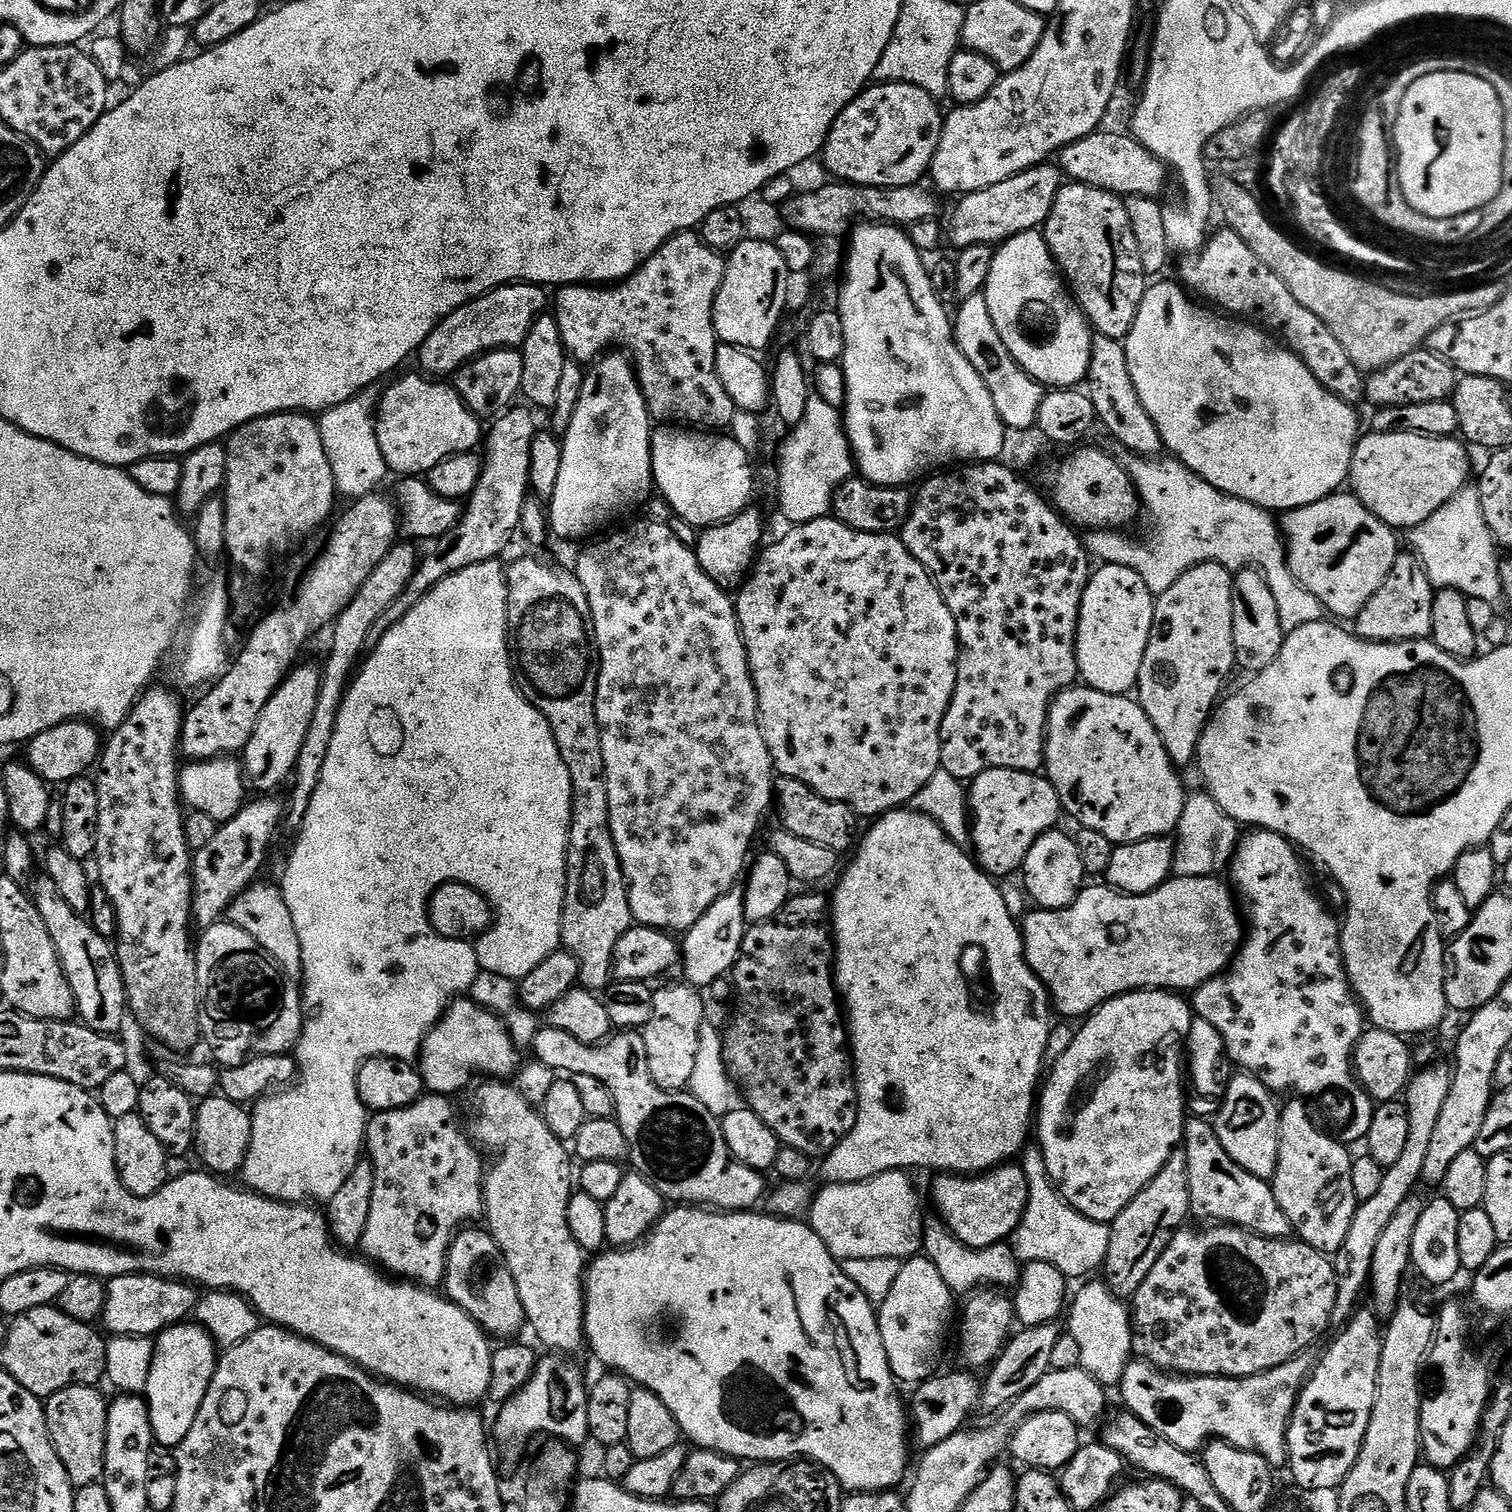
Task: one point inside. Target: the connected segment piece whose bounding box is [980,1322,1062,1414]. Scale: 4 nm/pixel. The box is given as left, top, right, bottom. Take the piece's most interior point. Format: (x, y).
(1026, 1357)

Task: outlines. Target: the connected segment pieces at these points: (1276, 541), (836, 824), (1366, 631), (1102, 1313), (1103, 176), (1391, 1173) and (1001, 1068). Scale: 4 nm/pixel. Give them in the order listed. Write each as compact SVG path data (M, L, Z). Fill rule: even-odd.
M1132 458L1127 461L1126 467L1129 476L1132 477L1132 485L1140 496L1143 511L1148 512L1152 519L1152 537L1148 544L1139 544L1136 540L1124 536L1120 530L1092 530L1087 533L1086 547L1093 557L1100 559L1101 565L1113 564L1114 566L1126 566L1146 582L1153 597L1161 596L1186 570L1190 570L1199 564L1221 564L1223 568L1235 574L1243 568L1254 568L1260 572L1270 586L1274 594L1274 602L1278 602L1278 618L1282 622L1282 630L1285 634L1298 630L1298 626L1310 626L1310 622L1318 622L1325 619L1326 613L1322 602L1314 598L1314 594L1307 592L1298 581L1288 565L1288 549L1282 535L1281 525L1273 513L1260 508L1257 504L1251 504L1245 500L1239 500L1219 492L1210 482L1206 482L1198 474L1194 474L1184 464L1175 458Z
M780 778L775 781L775 812L777 818L780 819L779 827L785 828L790 834L798 834L798 838L806 838L806 842L818 842L818 846L826 846L837 854L844 854L848 847L851 849L857 839L858 817L850 806L822 798L822 794L810 790L810 786L797 780ZM852 839L854 839L853 844Z
M1397 555L1390 574L1386 574L1386 582L1378 586L1378 594L1374 594L1374 598L1370 598L1370 602L1366 602L1364 609L1356 615L1355 635L1372 640L1375 644L1427 640L1431 637L1436 592L1415 555L1407 555Z
M1097 1282L1084 1288L1084 1332L1075 1333L1082 1350L1080 1367L1089 1372L1100 1384L1119 1385L1128 1361L1133 1359L1132 1318L1125 1301L1119 1300L1107 1284Z
M1097 130L1090 133L1086 138L1074 142L1070 146L1061 148L1058 153L1058 167L1069 181L1077 184L1089 184L1095 188L1105 188L1107 192L1112 192L1118 197L1126 196L1154 196L1159 197L1160 191L1168 184L1170 180L1169 169L1157 158L1150 150L1146 150L1137 142L1135 136L1120 132L1104 132Z
M1433 1062L1421 1067L1409 1080L1402 1097L1402 1103L1408 1107L1410 1131L1406 1133L1406 1147L1394 1166L1384 1169L1382 1187L1370 1198L1359 1201L1354 1214L1354 1222L1350 1222L1350 1231L1346 1234L1346 1242L1334 1254L1336 1269L1336 1305L1332 1311L1332 1324L1343 1326L1356 1315L1360 1295L1365 1295L1372 1278L1374 1266L1374 1250L1382 1239L1390 1218L1394 1218L1394 1210L1406 1202L1406 1198L1417 1191L1416 1183L1422 1180L1422 1166L1426 1166L1426 1153L1430 1151L1430 1141L1438 1118L1442 1114L1442 1106L1446 1098L1450 1098L1452 1085L1452 1068L1449 1065Z
M905 806L895 808L892 812L885 812L883 816L875 821L876 824L868 833L859 841L858 847L855 849L856 857L852 860L852 865L844 872L844 877L839 878L836 886L840 890L838 898L838 926L839 934L836 936L836 947L840 950L840 984L844 984L844 989L839 991L842 997L843 1007L849 1010L848 1031L850 1033L850 1051L854 1061L854 1075L856 1077L856 1089L858 1090L858 1118L854 1130L850 1130L850 1134L846 1138L842 1138L842 1142L838 1142L838 1146L834 1146L834 1150L830 1155L823 1157L819 1161L821 1181L829 1184L834 1183L858 1183L866 1182L867 1179L872 1179L876 1175L880 1175L886 1171L911 1170L910 1168L929 1168L932 1174L979 1174L981 1172L990 1172L994 1168L1000 1167L1001 1164L1006 1164L1015 1161L1021 1155L1026 1144L1029 1143L1028 1131L1033 1131L1034 1128L1034 1109L1038 1104L1038 1084L1036 1088L1036 1079L1039 1078L1040 1072L1045 1071L1043 1064L1043 1055L1046 1054L1046 1044L1048 1035L1050 1035L1054 1025L1054 1012L1050 1007L1050 997L1048 989L1036 977L1035 972L1028 964L1028 959L1024 956L1024 937L1022 935L1021 925L1018 923L1017 917L1010 914L1010 910L1006 910L1006 902L1004 901L1004 893L1001 885L993 877L989 876L971 855L964 853L965 849L961 845L954 843L951 838L942 830L942 826L938 826L938 822L934 822L934 818L930 818L925 812L918 812L911 807Z

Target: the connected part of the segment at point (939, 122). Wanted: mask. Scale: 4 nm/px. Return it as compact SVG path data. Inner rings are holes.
M873 83L838 114L822 149L822 161L835 179L849 184L861 184L867 188L889 188L921 183L929 175L932 159L938 150L940 135L944 129L944 116L937 101L926 90L913 84Z

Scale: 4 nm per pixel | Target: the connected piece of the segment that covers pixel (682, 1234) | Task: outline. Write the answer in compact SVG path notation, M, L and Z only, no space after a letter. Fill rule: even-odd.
M672 1206L665 1211L660 1217L658 1223L652 1227L652 1231L644 1237L638 1244L633 1244L631 1248L622 1248L619 1250L604 1250L595 1257L596 1260L587 1265L586 1279L584 1282L584 1335L586 1337L587 1347L592 1347L592 1352L605 1364L605 1369L615 1370L619 1375L627 1378L633 1385L648 1388L654 1394L658 1394L662 1398L662 1402L666 1402L666 1406L670 1406L670 1414L674 1414L674 1418L680 1424L680 1431L685 1437L688 1436L693 1440L696 1448L709 1448L715 1452L721 1452L727 1456L733 1456L738 1461L747 1462L788 1462L793 1458L807 1458L811 1463L825 1468L827 1472L833 1472L836 1481L840 1483L841 1489L847 1490L852 1494L861 1492L886 1492L897 1487L896 1483L904 1476L904 1471L908 1468L908 1436L910 1440L910 1412L906 1407L906 1400L896 1393L898 1381L892 1375L892 1367L886 1358L886 1346L882 1342L882 1334L880 1333L880 1321L878 1319L877 1309L871 1300L866 1298L866 1294L862 1294L862 1290L858 1290L858 1286L854 1286L854 1282L850 1282L850 1278L846 1278L843 1267L838 1260L832 1256L830 1250L825 1246L822 1238L809 1227L807 1223L800 1220L781 1220L778 1216L765 1214L760 1210L749 1210L747 1212L722 1212L719 1210L709 1210L704 1206Z

